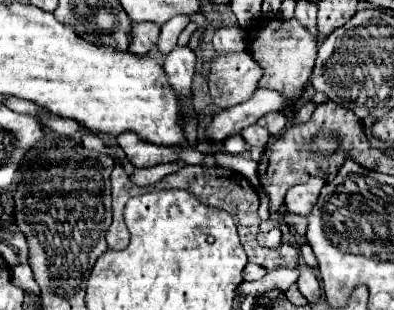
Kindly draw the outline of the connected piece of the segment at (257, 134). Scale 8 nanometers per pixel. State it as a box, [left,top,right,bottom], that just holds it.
[242,124,270,150]

